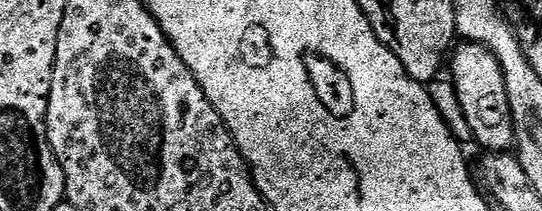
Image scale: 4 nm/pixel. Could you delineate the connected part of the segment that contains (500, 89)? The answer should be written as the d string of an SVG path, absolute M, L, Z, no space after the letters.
M460 43L450 57L452 85L456 88L456 101L464 112L464 121L476 136L484 151L508 151L515 146L515 123L512 121L510 99L507 97L506 79L499 60L491 48L477 43Z

